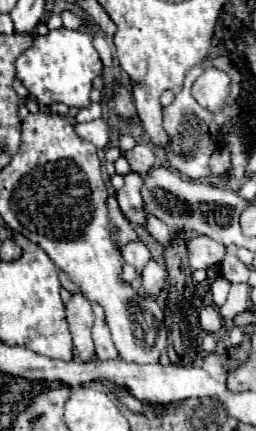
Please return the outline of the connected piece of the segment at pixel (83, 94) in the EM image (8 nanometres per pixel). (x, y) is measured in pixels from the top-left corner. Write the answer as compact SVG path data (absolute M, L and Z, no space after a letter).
M66 27L48 31L48 35L36 35L32 47L28 47L16 59L16 77L28 89L32 97L42 105L64 103L68 107L90 107L92 81L102 75L102 61L92 45L92 37L82 31L70 31Z

